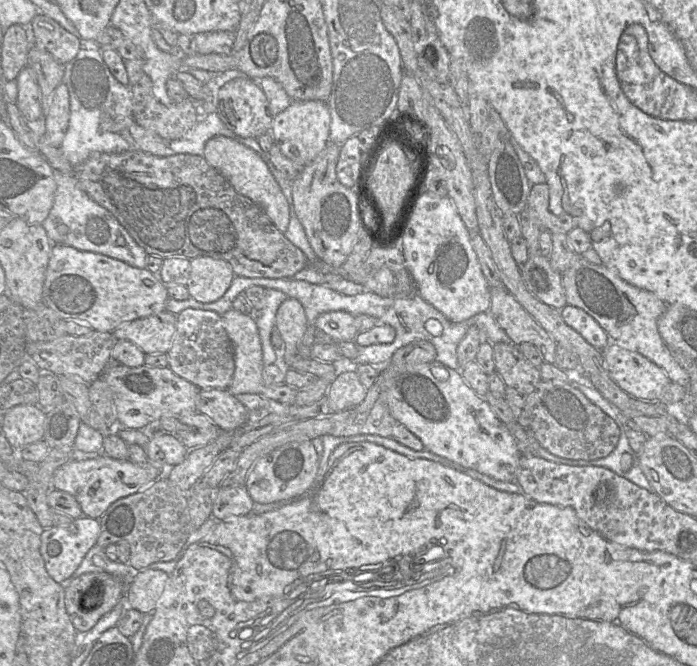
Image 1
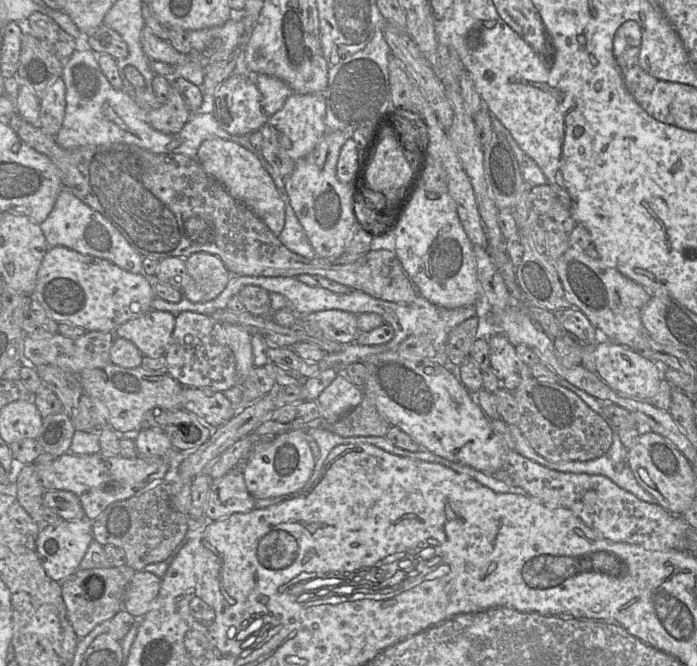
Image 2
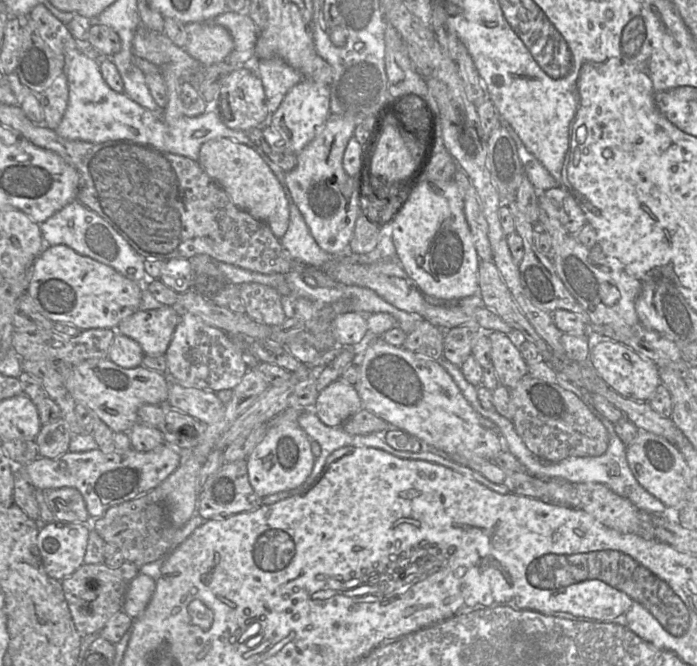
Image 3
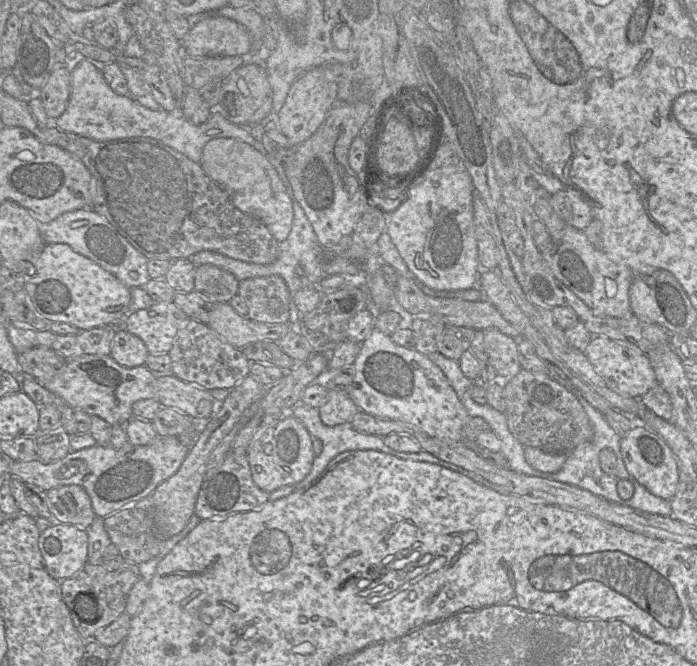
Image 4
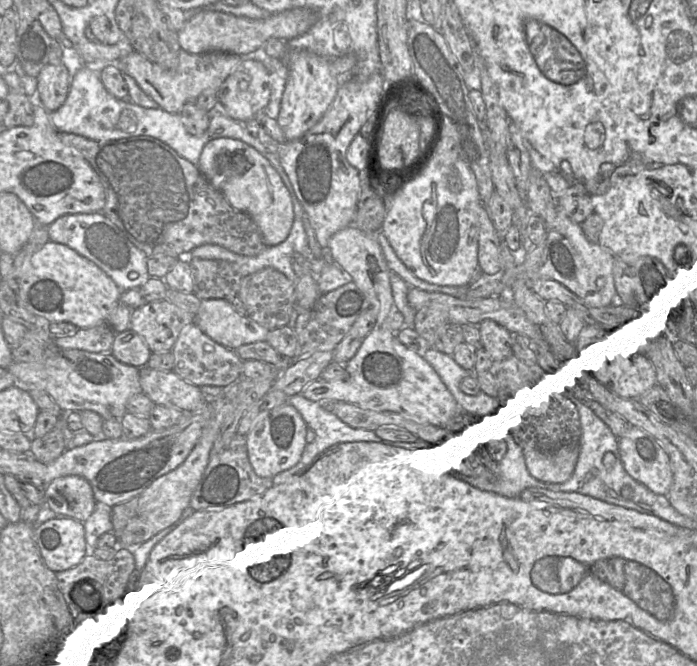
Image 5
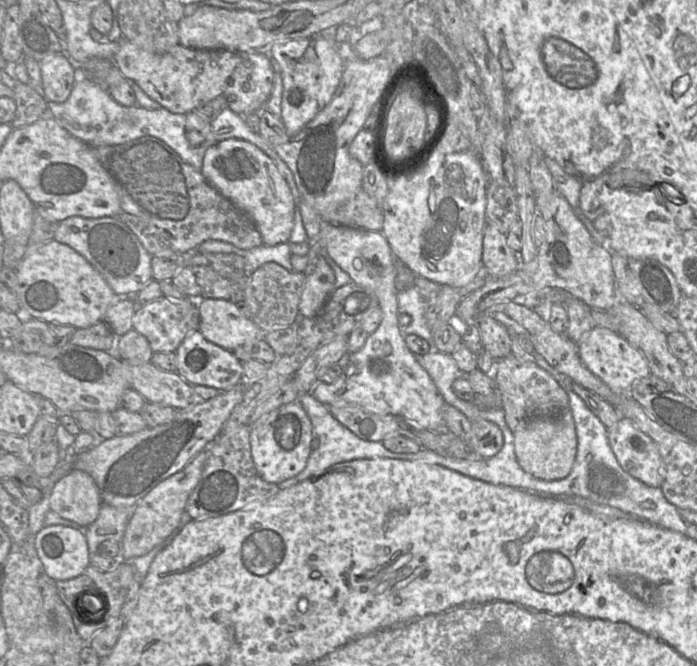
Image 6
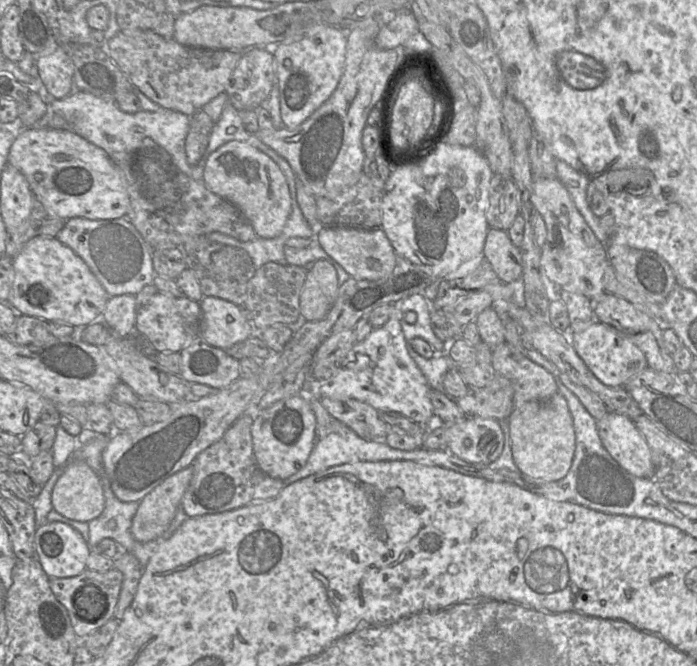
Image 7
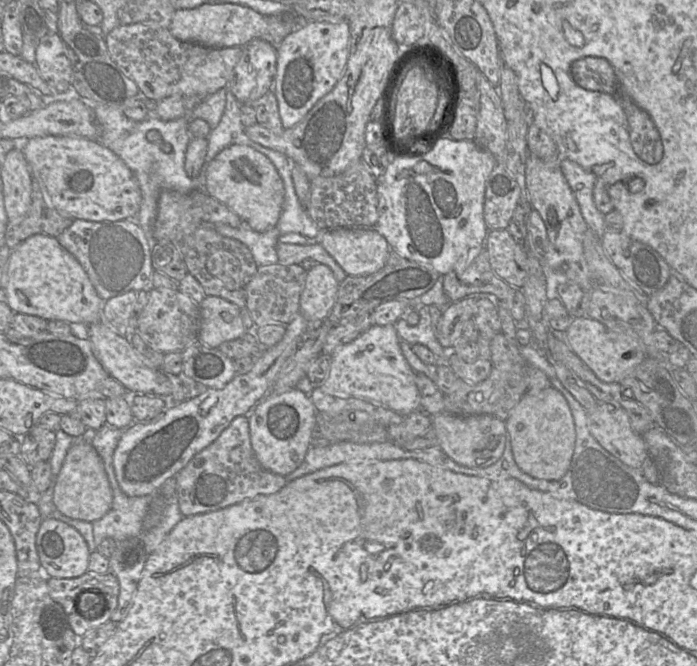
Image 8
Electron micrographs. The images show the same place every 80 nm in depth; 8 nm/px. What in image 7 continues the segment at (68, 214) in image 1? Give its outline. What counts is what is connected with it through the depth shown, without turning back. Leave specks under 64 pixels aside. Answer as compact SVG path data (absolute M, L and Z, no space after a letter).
M126 217L102 220L70 218L56 238L87 264L110 297L136 295L145 286L153 284L152 249Z

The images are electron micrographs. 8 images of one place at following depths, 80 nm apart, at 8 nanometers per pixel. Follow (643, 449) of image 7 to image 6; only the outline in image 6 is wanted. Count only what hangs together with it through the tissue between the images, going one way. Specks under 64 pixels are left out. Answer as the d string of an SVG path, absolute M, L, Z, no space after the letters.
M620 417L619 421L607 428L610 447L621 468L642 483L659 487L663 483L662 459L655 442L628 418Z

